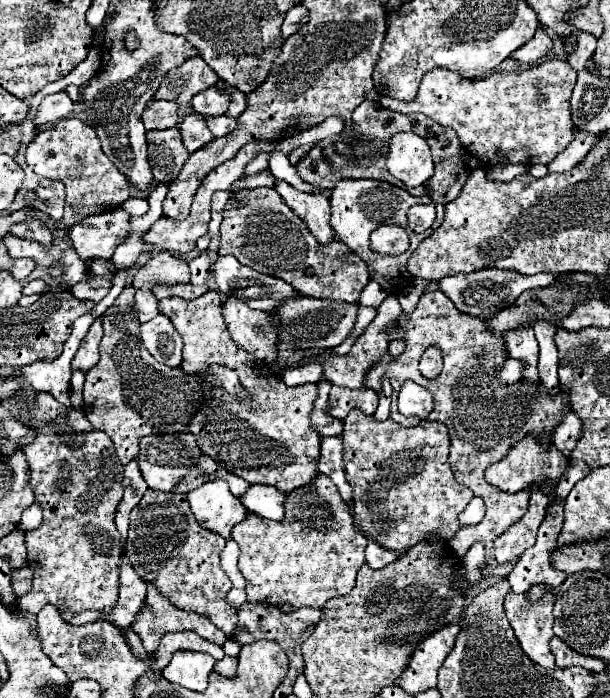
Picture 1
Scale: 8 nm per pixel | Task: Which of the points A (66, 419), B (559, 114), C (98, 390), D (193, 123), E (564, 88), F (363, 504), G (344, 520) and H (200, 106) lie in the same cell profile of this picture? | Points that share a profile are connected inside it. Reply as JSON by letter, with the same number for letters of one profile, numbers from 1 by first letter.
{"A":1,"B":2,"C":3,"D":4,"E":2,"F":5,"G":6,"H":7}

